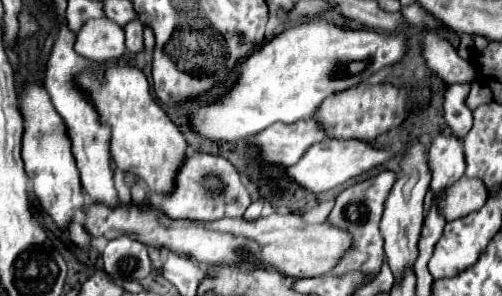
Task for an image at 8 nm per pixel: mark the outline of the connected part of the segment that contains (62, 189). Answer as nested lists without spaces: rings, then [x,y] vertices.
[[[23,85],[23,89],[19,91],[19,103],[25,117],[21,155],[25,161],[27,175],[33,183],[35,199],[39,201],[39,207],[53,219],[53,223],[59,229],[67,231],[75,215],[81,215],[85,211],[85,195],[79,181],[79,171],[75,167],[75,159],[71,155],[71,143],[65,125],[41,85]]]

